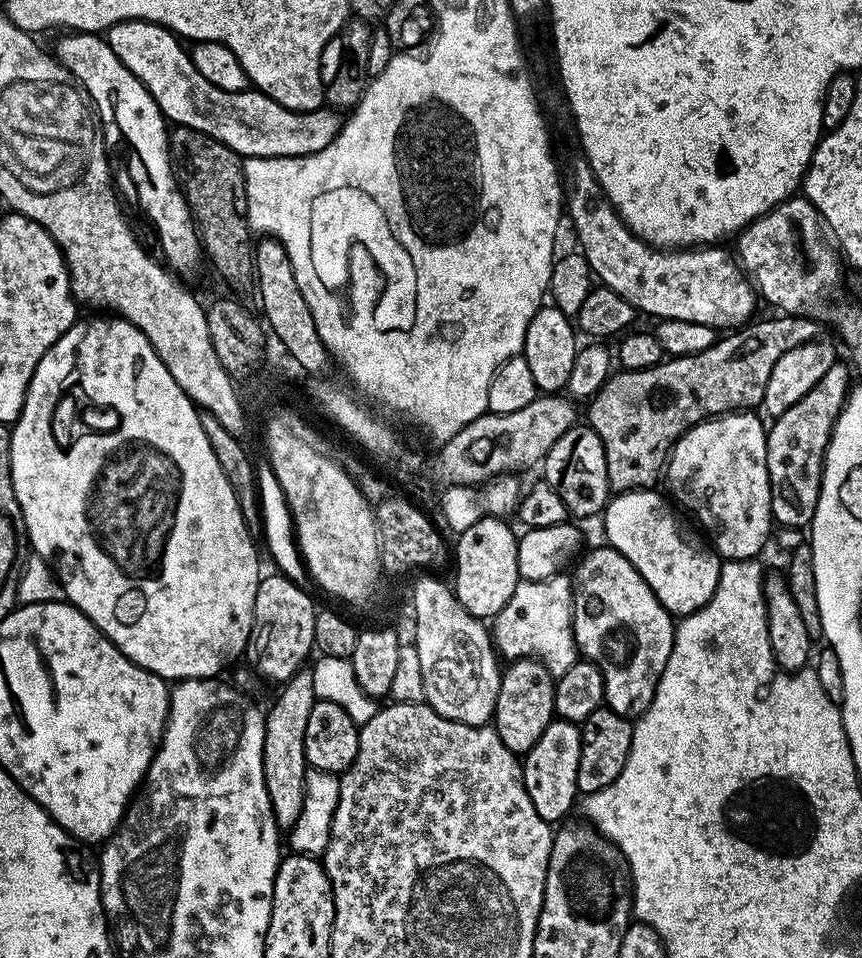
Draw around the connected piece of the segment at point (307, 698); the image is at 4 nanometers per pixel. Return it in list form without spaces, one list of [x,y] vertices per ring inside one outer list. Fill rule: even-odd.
[[[311,671],[295,672],[277,692],[280,693],[277,694],[276,701],[266,708],[264,717],[262,774],[266,778],[266,790],[270,794],[276,827],[291,830],[294,822],[298,822],[298,814],[302,812],[304,779],[310,771],[306,758],[306,722],[317,701]]]

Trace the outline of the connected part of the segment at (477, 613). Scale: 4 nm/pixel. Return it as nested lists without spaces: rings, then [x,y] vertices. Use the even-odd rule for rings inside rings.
[[[484,514],[478,522],[474,522],[474,526],[470,526],[455,537],[456,584],[454,583],[454,591],[456,600],[474,617],[494,618],[498,615],[502,606],[510,602],[510,594],[514,594],[517,584],[521,581],[518,568],[518,536],[517,533],[512,533],[512,528],[508,523],[507,519]]]

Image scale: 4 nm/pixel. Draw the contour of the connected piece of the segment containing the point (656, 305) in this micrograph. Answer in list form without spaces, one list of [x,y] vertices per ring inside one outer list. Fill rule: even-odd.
[[[583,158],[572,160],[562,168],[562,196],[566,201],[566,216],[572,219],[576,240],[582,249],[586,262],[592,268],[592,275],[603,287],[622,294],[626,302],[637,313],[656,316],[657,321],[681,319],[682,322],[702,323],[715,330],[735,330],[753,319],[752,311],[758,305],[758,293],[751,280],[744,275],[743,268],[734,259],[733,253],[724,246],[697,246],[679,250],[654,248],[645,240],[639,240],[626,226],[626,222],[616,212],[616,207],[608,200],[608,195],[596,180],[594,170]]]

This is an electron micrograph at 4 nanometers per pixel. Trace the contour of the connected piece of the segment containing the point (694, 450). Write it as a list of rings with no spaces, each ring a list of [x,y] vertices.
[[[752,410],[726,412],[722,416],[713,416],[711,420],[696,424],[689,432],[683,432],[677,438],[666,461],[666,480],[668,476],[668,488],[673,496],[671,499],[685,513],[688,511],[696,515],[695,523],[707,533],[713,549],[724,560],[750,560],[759,557],[768,535],[774,529],[770,478],[766,466],[768,433],[766,424],[756,415]]]

